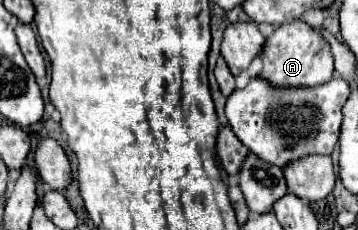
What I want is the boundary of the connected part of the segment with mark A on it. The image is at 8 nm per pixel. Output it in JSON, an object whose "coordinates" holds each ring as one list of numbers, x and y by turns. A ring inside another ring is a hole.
{"coordinates":[[293,20,281,24,271,38,267,38,261,50,263,68,257,74,261,80,269,82,273,88,305,88,319,86,331,80,333,76,333,58,325,40,315,32,307,22]]}

